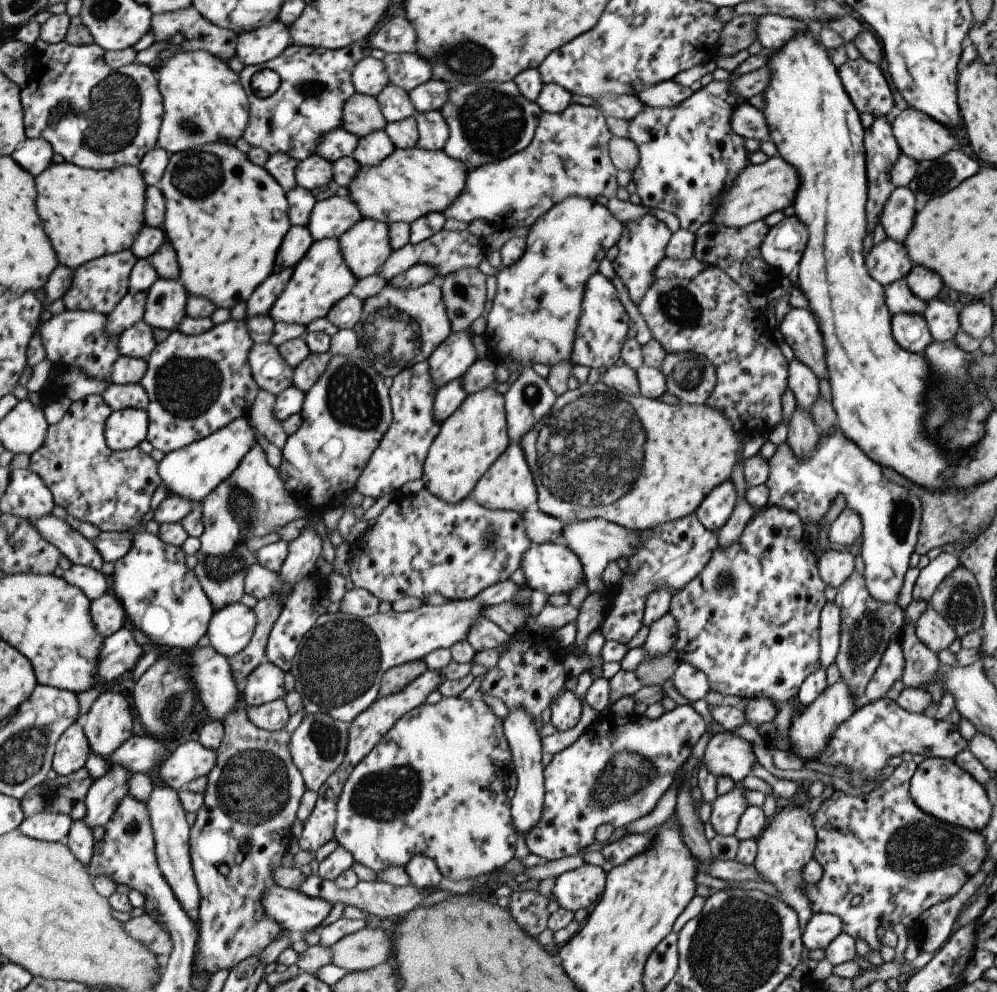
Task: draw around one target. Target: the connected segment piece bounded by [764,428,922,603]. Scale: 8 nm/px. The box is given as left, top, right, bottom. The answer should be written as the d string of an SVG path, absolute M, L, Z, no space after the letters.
M833 428L829 435L820 435L815 450L808 459L798 461L783 443L776 446L774 453L768 458L768 477L764 485L768 488L768 505L795 512L803 523L816 521L824 516L831 501L841 496L844 506L859 515L862 524L861 543L858 554L864 564L863 580L865 588L875 600L896 603L905 570L909 568L907 561L914 552L920 525L920 500L906 488L884 479L886 471L876 462L865 456L865 453L848 438Z

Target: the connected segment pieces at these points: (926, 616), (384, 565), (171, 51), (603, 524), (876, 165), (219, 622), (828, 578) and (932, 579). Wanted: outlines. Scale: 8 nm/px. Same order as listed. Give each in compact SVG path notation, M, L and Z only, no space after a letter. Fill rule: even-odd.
M929 607L915 622L914 633L926 647L936 653L947 648L957 637L955 631Z
M420 488L415 494L399 495L391 500L377 515L371 528L362 534L359 544L361 552L350 551L349 586L365 589L378 601L390 603L403 596L423 599L431 594L441 594L449 601L470 599L484 588L509 579L520 567L522 554L531 544L518 512L486 509L470 496L456 503L446 503L427 489Z
M193 7L173 11L172 13L152 14L148 32L153 34L155 43L166 44L165 48L158 54L157 62L151 68L153 72L160 66L159 61L168 59L179 52L205 51L221 59L225 64L230 58L235 57L235 41L238 35L232 30L222 29L217 25L211 24L195 11ZM173 35L178 37L178 41L175 44L169 45L168 41Z
M604 518L585 519L584 521L575 521L563 525L560 543L565 544L575 556L579 559L584 574L584 583L588 594L597 593L605 584L602 581L602 572L604 568L619 558L633 556L634 551L638 549L638 543L642 542L639 531L630 531L618 524L607 522Z
M883 117L874 118L871 126L864 130L862 143L864 146L864 165L866 166L867 179L865 201L865 214L867 214L866 234L871 234L871 230L878 223L883 205L887 202L890 192L896 187L890 181L890 168L894 165L901 152L895 137L892 135L890 124Z
M231 603L214 611L206 630L209 647L229 660L249 642L256 620L242 603Z
M827 550L816 556L819 578L836 589L853 571L853 559L849 552Z
M940 553L930 560L925 567L920 568L912 588L912 600L923 600L929 604L937 585L957 566L958 557L948 553Z

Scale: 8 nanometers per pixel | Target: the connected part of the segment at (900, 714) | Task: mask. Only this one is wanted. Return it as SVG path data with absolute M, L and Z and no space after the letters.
M877 699L857 707L834 730L828 746L815 758L822 764L840 764L850 771L849 784L855 788L864 783L865 777L879 775L881 768L891 756L902 752L921 754L925 759L939 757L952 759L957 753L968 748L968 742L959 734L957 727L948 719L934 719L923 713L910 713L903 710L892 699Z

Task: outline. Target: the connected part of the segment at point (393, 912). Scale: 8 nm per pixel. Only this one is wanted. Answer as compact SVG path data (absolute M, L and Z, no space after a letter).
M308 875L305 880L299 885L298 888L303 894L310 897L321 897L330 902L336 909L337 904L341 906L351 905L373 916L379 916L379 918L387 918L389 916L399 916L399 914L405 914L409 910L413 910L419 900L427 894L426 890L419 890L407 884L402 887L394 887L391 884L379 881L357 881L357 884L350 889L338 889L333 881L321 879L319 875Z

